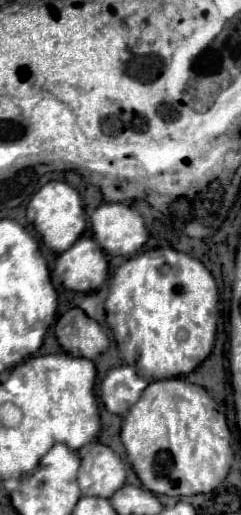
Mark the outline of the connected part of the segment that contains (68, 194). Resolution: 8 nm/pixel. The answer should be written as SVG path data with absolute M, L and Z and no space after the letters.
M50 181L46 183L32 199L30 199L30 209L34 211L34 227L42 235L42 241L46 243L48 249L62 253L66 251L84 231L86 219L84 219L84 209L82 209L82 199L76 189L72 189L64 181Z

